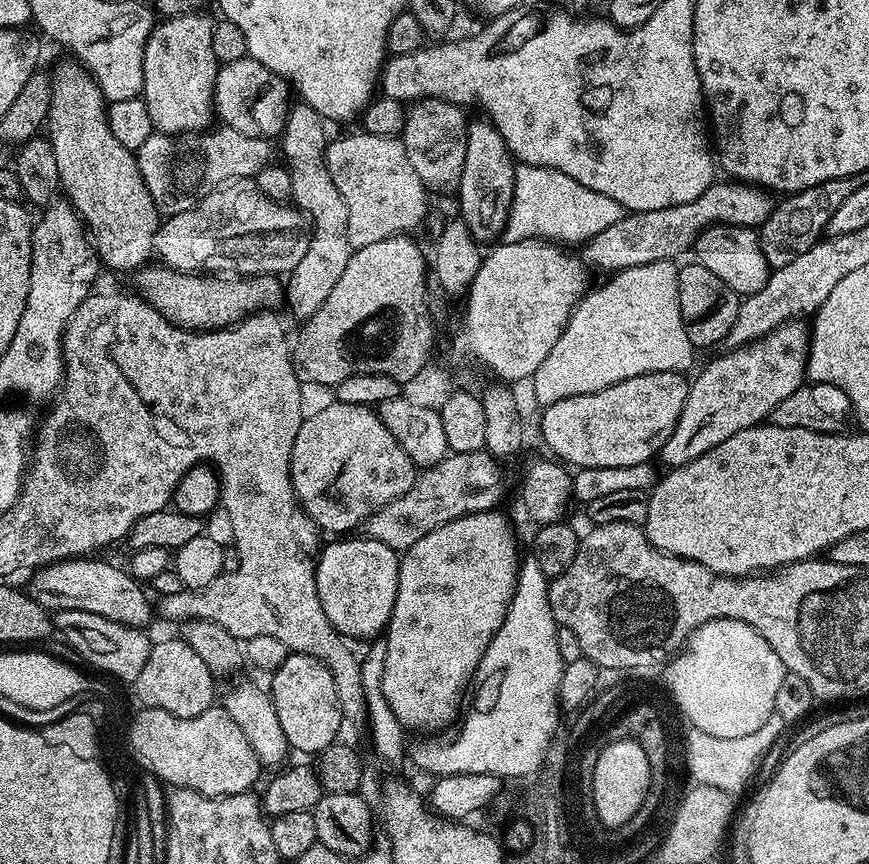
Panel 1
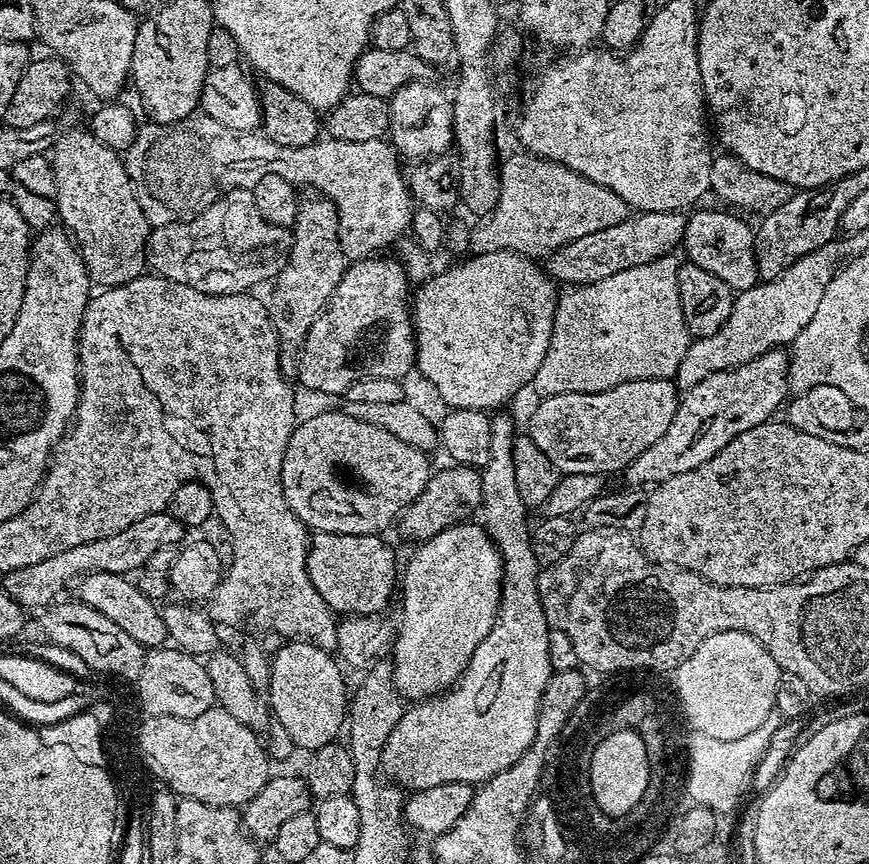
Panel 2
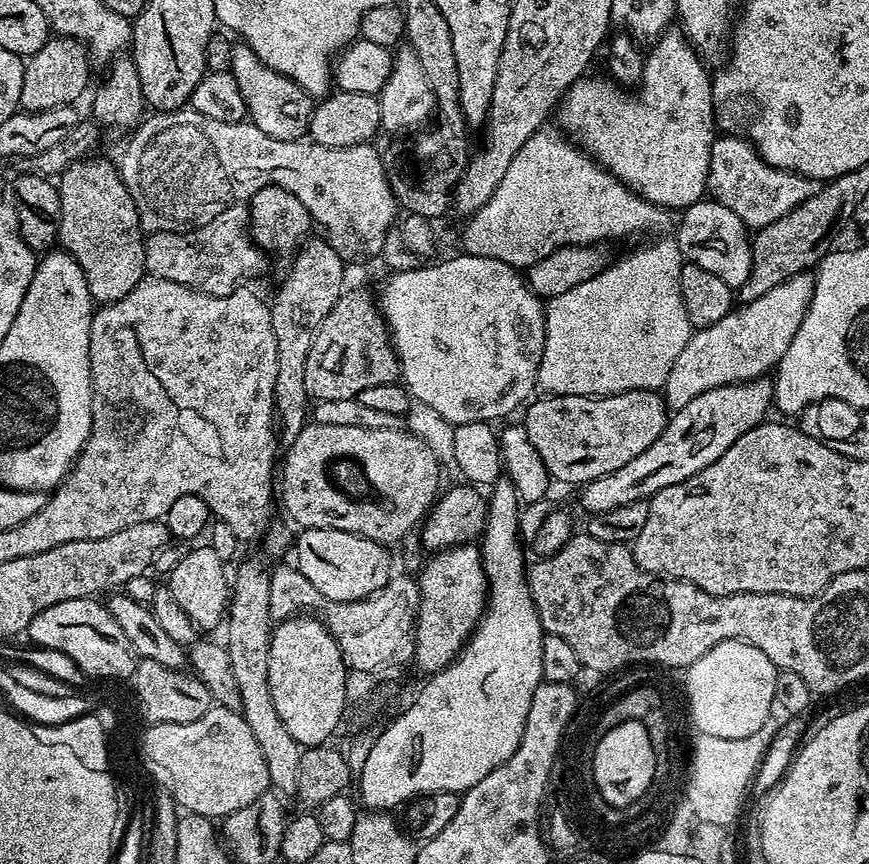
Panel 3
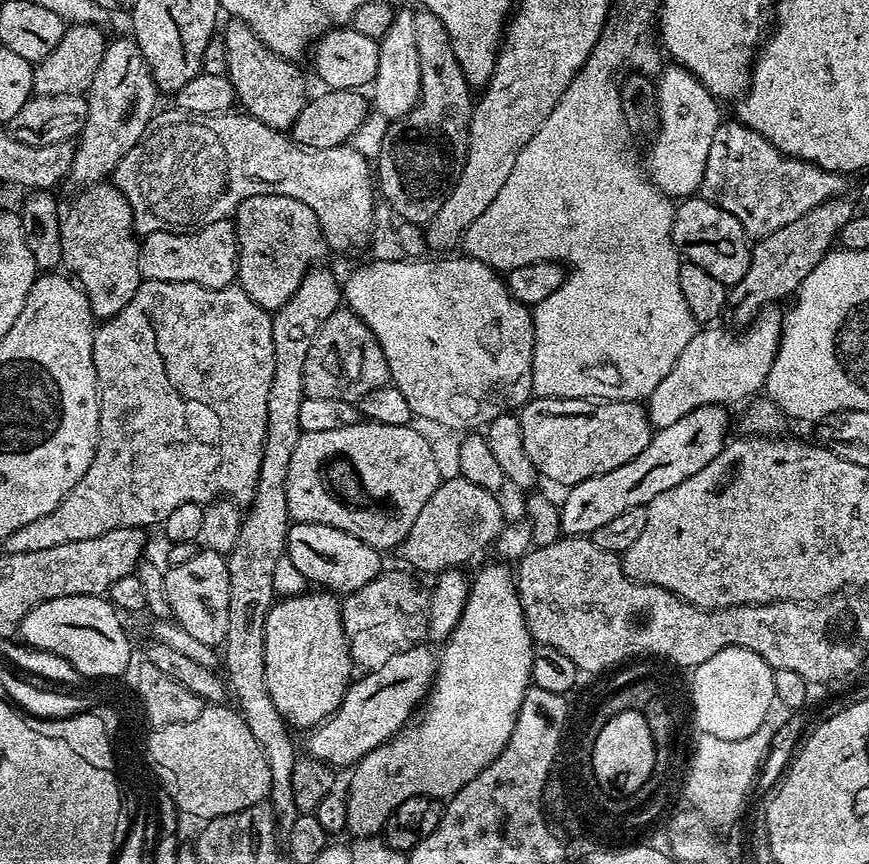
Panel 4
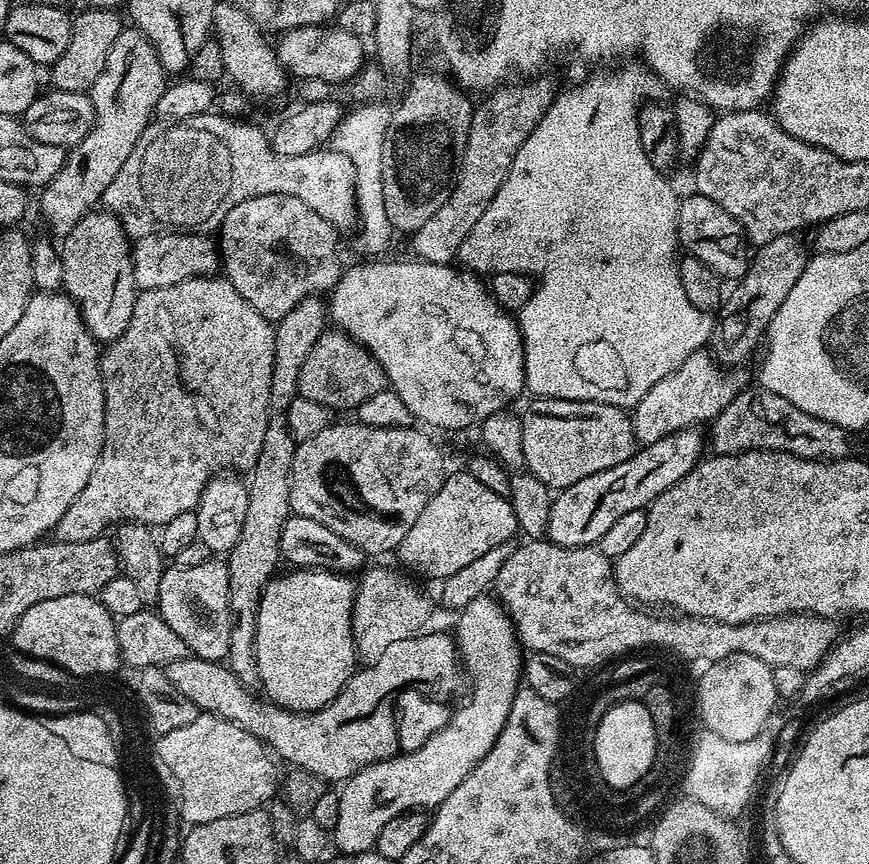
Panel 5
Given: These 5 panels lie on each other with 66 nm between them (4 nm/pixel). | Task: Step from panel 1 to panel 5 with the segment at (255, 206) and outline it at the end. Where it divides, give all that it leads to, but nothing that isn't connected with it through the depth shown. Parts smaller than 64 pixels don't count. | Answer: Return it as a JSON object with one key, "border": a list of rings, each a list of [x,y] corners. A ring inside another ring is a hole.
{"border":[[[162,232],[147,236],[135,241],[132,250],[132,273],[140,290],[174,286],[192,276],[210,276],[221,264],[217,241],[211,235],[198,232]]]}

